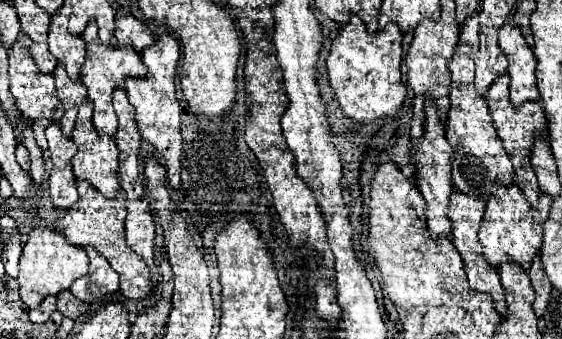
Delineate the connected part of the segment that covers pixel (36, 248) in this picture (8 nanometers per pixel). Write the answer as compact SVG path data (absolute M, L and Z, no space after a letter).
M34 228L28 234L28 242L22 250L20 260L20 298L28 308L36 308L48 294L58 294L72 286L74 280L84 276L88 270L88 254L84 248L70 244L60 232L48 228Z

